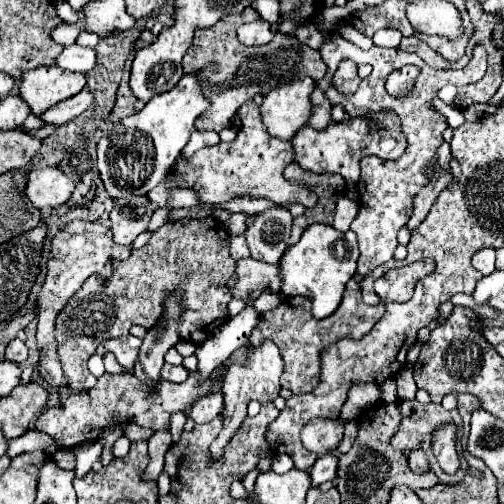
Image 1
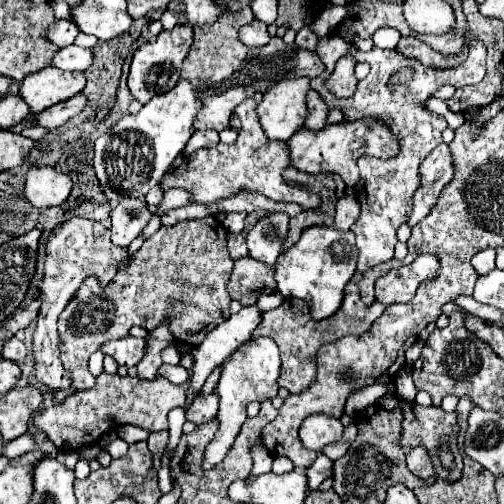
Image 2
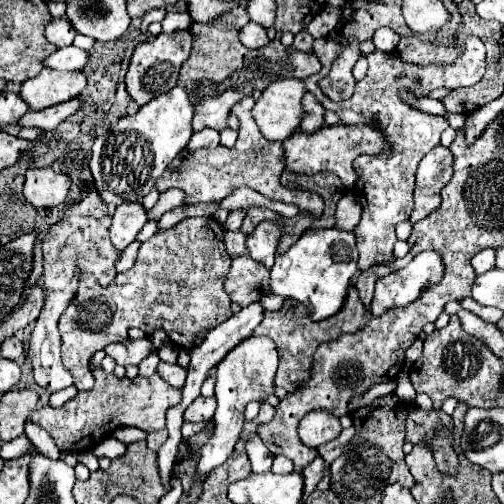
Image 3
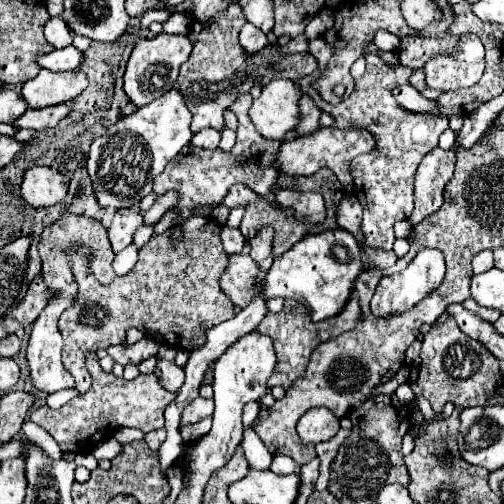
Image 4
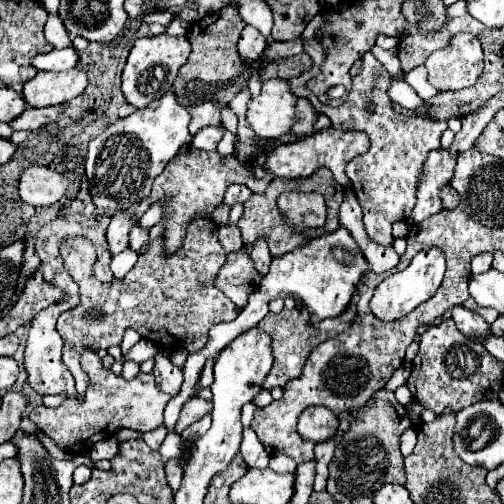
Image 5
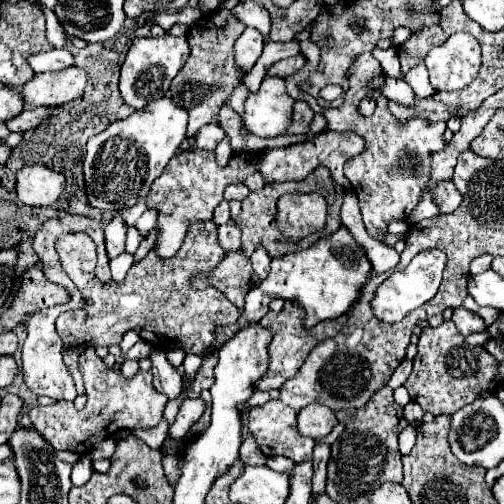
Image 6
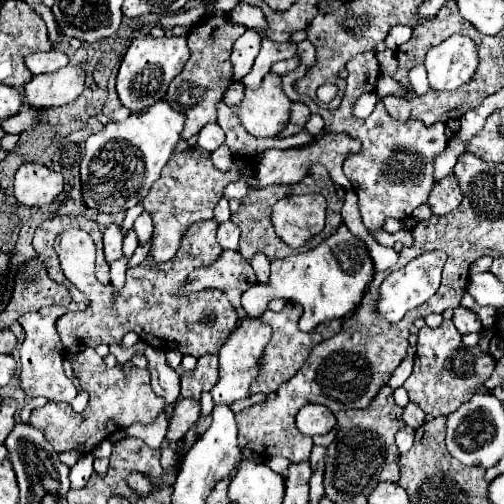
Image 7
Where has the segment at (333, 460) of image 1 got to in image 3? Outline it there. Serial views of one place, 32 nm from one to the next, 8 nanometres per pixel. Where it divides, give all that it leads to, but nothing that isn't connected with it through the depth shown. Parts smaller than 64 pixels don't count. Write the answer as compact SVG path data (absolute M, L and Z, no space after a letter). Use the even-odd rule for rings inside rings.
M316 456L316 460L304 468L304 484L306 484L304 486L304 498L312 490L316 490L318 482L324 478L324 468L326 468L326 464L324 464L324 458L322 456Z

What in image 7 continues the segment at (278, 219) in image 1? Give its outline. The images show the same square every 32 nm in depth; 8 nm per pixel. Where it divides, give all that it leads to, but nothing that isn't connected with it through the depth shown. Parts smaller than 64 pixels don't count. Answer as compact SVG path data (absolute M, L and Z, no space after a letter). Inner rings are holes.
M256 252L256 254L252 256L252 268L254 268L256 278L258 278L260 284L268 282L268 276L270 276L270 260L266 258L264 252Z

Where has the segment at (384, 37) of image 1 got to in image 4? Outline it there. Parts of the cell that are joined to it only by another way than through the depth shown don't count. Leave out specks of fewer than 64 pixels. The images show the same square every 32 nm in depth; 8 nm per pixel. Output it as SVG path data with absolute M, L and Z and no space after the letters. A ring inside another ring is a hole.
M378 30L376 36L374 36L374 44L376 44L380 50L384 50L384 52L394 52L398 42L400 42L400 38L394 36L394 34L390 34L388 30Z

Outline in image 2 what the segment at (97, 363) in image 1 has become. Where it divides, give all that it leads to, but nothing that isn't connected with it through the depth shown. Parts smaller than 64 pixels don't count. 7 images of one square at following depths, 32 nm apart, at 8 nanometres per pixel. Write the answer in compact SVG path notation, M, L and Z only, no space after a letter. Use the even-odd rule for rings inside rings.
M98 350L89 358L88 368L95 377L104 372L103 369L104 356L105 354Z

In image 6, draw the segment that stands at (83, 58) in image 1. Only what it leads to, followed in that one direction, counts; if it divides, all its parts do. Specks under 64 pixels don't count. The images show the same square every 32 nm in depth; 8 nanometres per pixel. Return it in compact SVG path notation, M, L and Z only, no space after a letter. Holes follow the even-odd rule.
M66 48L62 50L50 50L50 52L40 52L36 56L30 56L30 66L34 72L58 72L74 64L74 54Z

